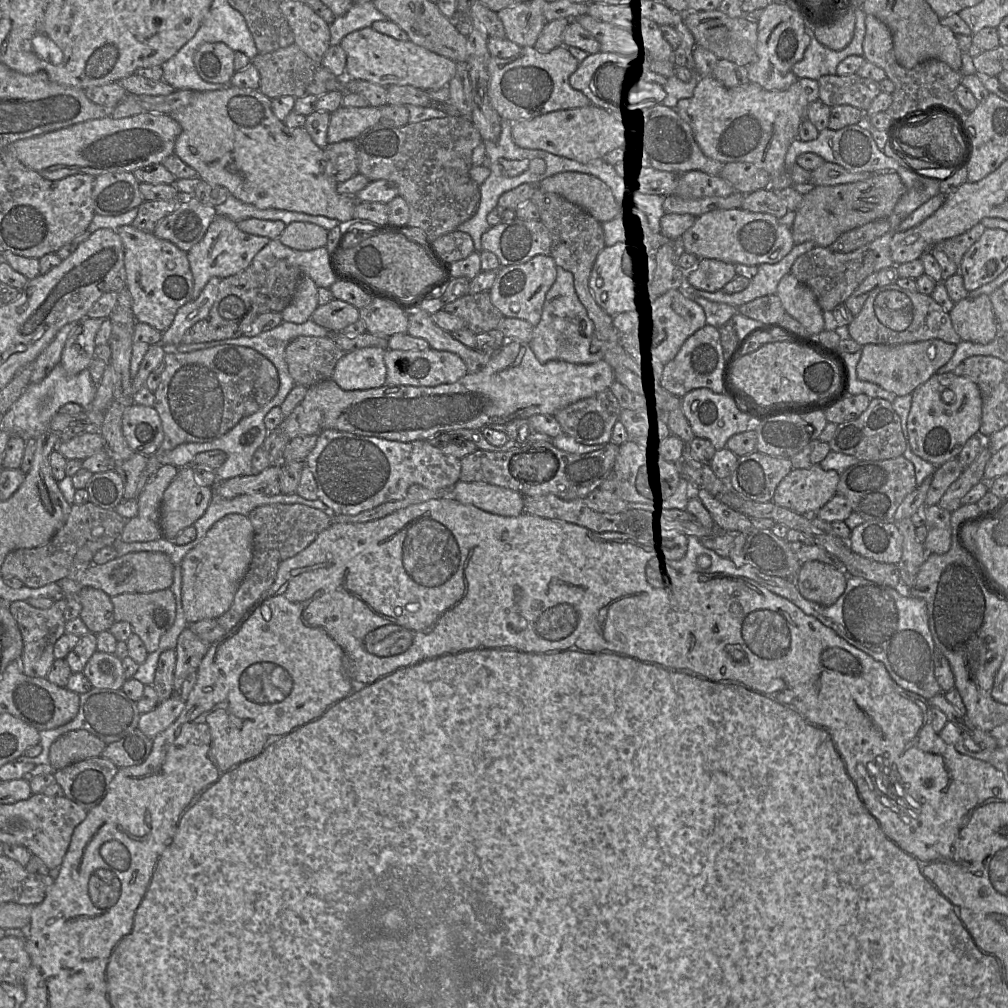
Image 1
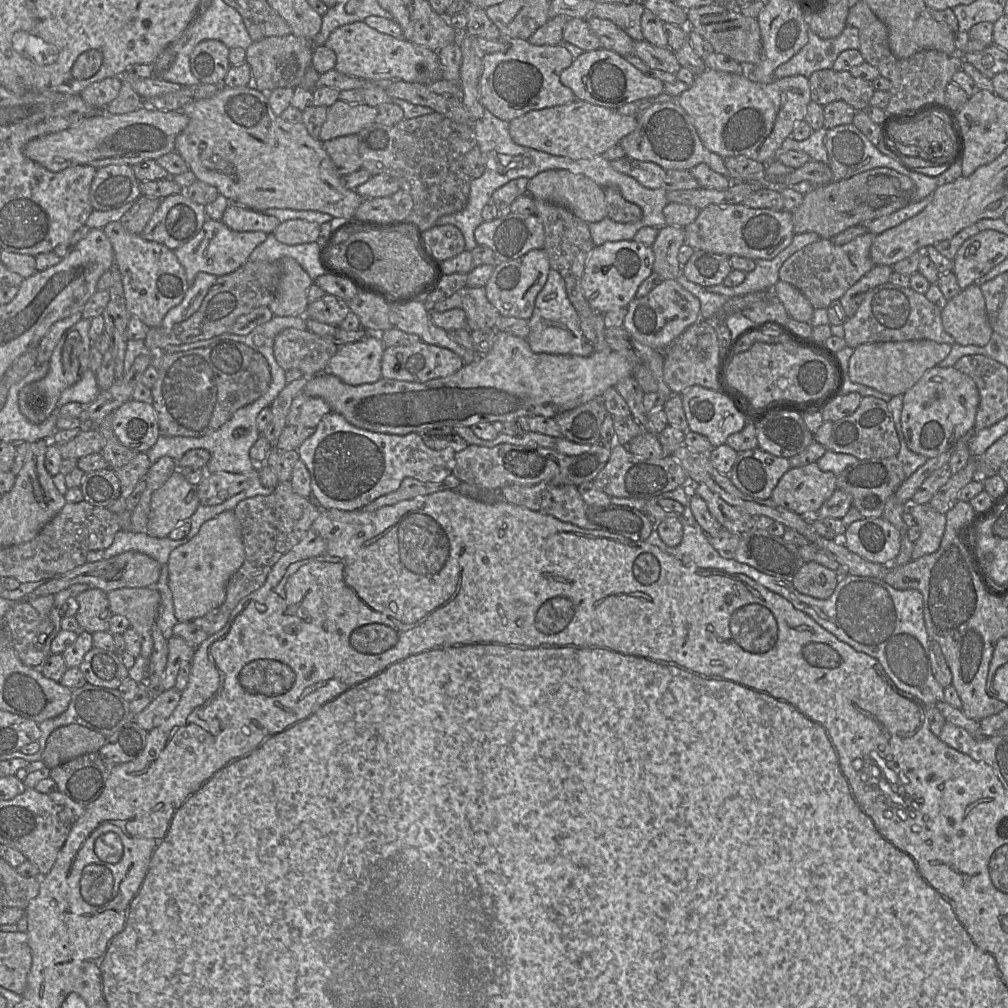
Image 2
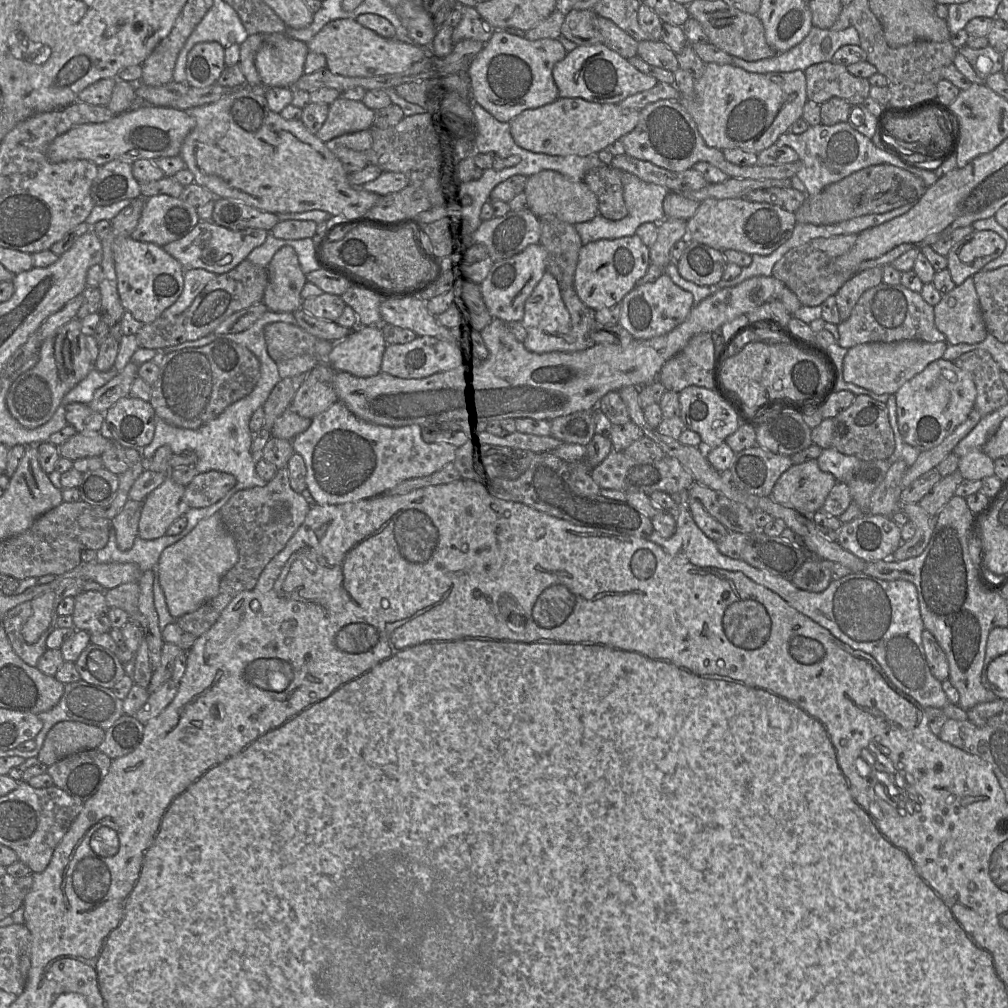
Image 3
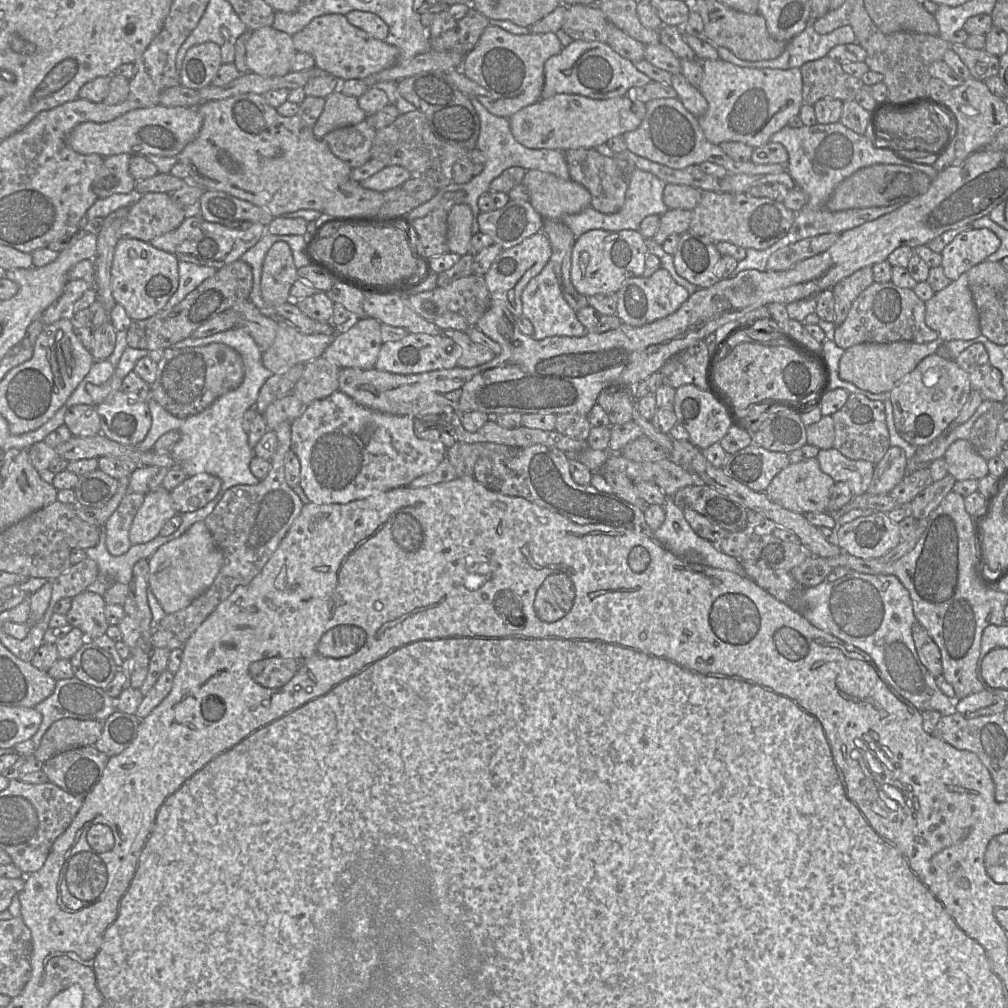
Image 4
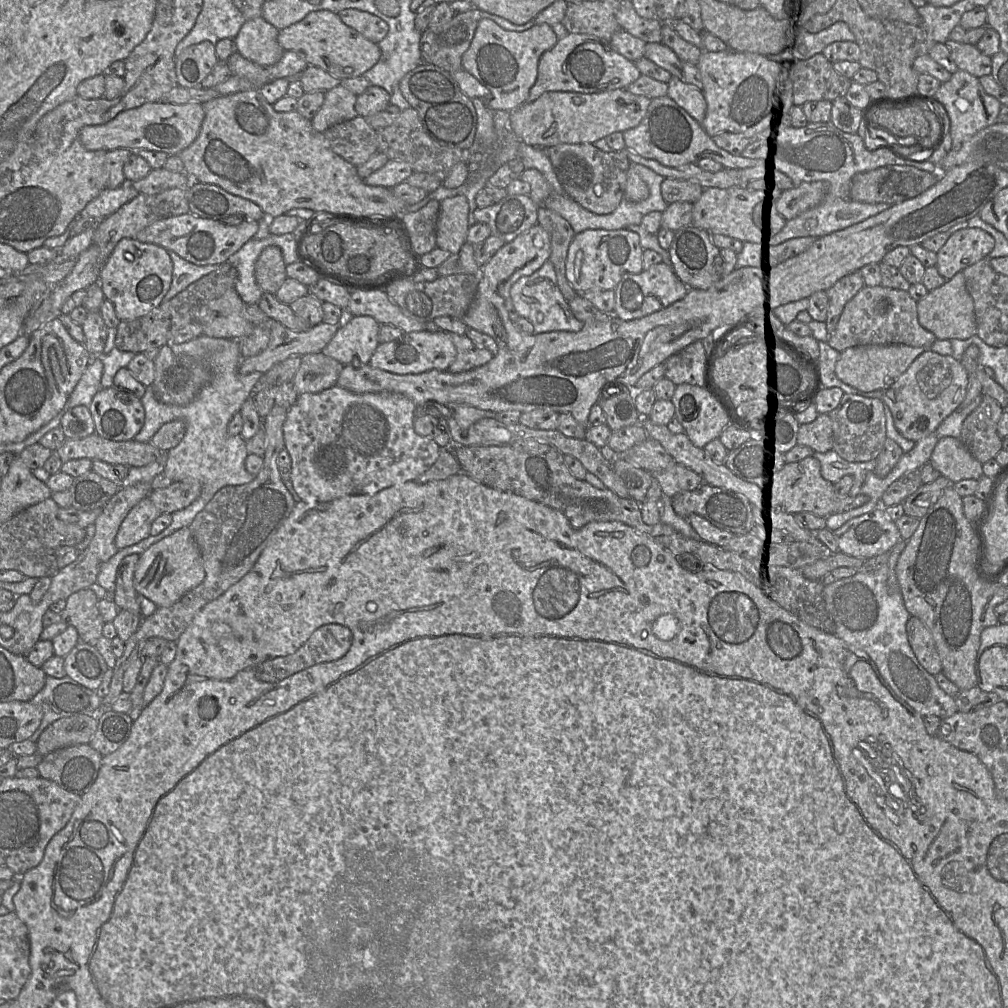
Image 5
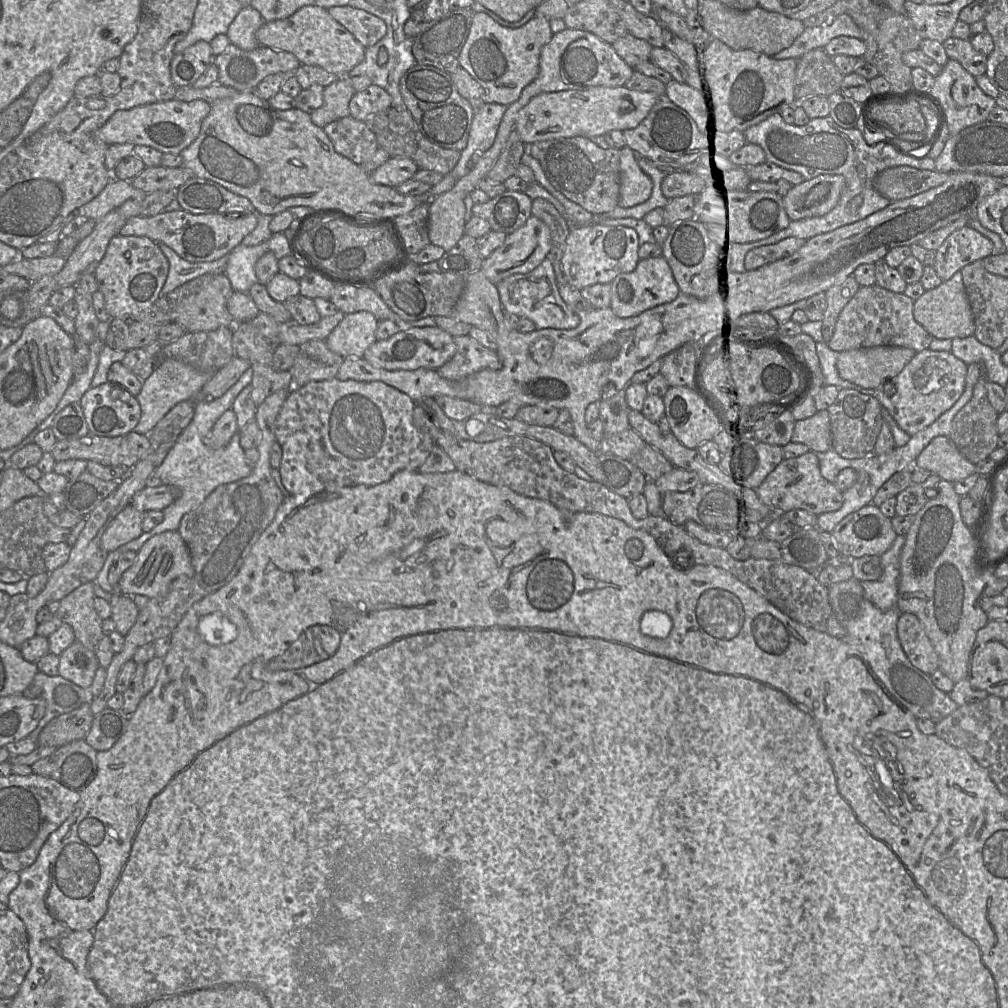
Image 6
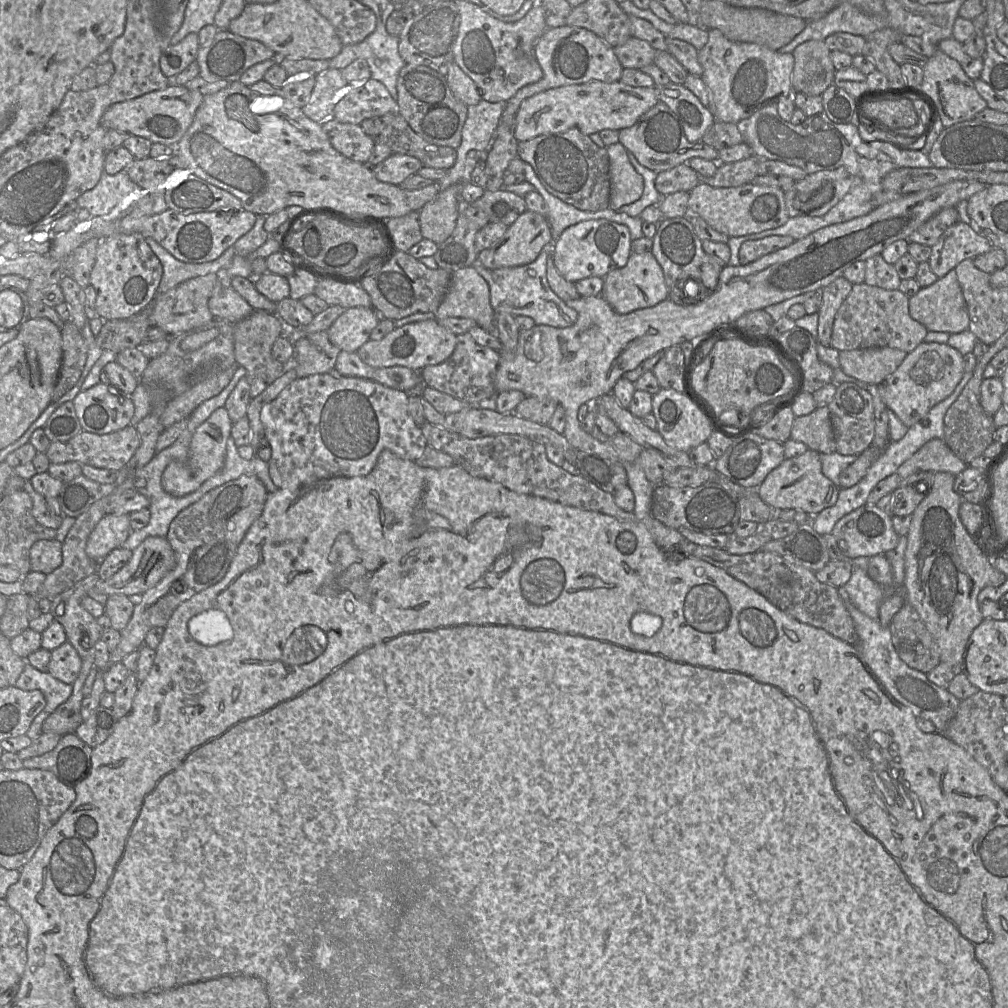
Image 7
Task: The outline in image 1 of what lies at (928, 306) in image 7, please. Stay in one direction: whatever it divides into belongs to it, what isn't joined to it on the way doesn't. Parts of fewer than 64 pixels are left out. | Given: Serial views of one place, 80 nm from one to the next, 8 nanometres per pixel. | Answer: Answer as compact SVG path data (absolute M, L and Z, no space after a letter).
M989 295L964 298L949 312L952 325L963 341L988 344L998 332L998 323Z

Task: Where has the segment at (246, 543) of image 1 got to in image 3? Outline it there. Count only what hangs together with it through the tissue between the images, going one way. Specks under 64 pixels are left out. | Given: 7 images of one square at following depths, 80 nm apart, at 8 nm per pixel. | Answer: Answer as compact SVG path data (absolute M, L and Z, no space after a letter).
M219 513L201 520L188 535L165 548L156 575L171 616L177 619L216 597L222 578L235 566L238 557L235 539L226 530Z

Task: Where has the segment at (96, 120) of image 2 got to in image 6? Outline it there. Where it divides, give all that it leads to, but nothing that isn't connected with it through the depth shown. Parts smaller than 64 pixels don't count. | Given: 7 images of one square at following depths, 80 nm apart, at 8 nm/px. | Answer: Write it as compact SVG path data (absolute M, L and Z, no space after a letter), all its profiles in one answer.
M176 99L118 110L97 130L97 138L107 145L131 143L150 146L162 153L179 154L198 137L210 110L211 104L204 100L185 102Z

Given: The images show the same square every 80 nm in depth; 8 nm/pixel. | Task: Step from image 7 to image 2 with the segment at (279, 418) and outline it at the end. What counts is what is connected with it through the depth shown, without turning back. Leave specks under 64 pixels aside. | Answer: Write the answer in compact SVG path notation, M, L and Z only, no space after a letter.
M333 411L320 420L314 433L299 446L297 452L309 471L311 495L317 499L319 507L343 511L362 509L378 497L396 491L403 479L408 477L422 482L440 482L452 474L455 467L455 452L451 447L441 450L430 448L418 433L392 435L361 429Z

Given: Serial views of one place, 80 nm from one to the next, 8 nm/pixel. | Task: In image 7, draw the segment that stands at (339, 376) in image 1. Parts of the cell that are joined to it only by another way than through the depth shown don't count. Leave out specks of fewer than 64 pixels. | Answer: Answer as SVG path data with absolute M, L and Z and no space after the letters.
M373 307L347 308L327 330L328 338L340 351L357 352L370 339L380 319Z

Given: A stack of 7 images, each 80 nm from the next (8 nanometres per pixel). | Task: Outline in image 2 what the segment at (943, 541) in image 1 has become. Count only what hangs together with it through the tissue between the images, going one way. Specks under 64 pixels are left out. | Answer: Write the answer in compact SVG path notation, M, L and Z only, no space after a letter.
M912 504L906 506L920 527L920 537L914 542L912 560L934 553L940 547L946 528L946 515L933 509L929 504Z

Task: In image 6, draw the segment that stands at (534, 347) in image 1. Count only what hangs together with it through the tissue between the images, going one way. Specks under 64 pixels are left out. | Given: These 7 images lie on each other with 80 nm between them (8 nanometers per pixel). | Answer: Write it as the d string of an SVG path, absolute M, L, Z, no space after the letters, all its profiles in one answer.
M548 257L531 272L513 274L497 283L496 287L503 309L533 321L536 329L574 329L580 323L579 315L571 310L560 296L553 266Z

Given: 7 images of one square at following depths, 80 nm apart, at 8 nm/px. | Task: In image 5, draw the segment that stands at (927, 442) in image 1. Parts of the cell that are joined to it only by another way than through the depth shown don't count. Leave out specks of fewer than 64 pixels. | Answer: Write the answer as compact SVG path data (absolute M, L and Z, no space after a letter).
M927 350L889 387L883 388L882 401L888 405L898 432L914 442L932 434L942 421L964 401L968 373L953 356Z

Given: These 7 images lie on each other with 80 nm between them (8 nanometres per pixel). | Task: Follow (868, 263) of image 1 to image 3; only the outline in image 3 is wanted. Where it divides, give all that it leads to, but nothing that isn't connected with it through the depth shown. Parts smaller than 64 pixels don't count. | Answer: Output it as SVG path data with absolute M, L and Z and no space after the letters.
M858 234L834 235L812 239L789 250L773 267L772 276L782 281L796 294L803 306L821 306L855 274L851 271L834 270L834 260L851 250Z

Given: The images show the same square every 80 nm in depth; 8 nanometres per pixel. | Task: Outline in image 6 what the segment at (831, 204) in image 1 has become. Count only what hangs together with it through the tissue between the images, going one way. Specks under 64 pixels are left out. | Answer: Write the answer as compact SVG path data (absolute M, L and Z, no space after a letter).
M896 166L880 172L873 186L891 202L902 200L943 184L949 173L937 170L917 169L911 166Z

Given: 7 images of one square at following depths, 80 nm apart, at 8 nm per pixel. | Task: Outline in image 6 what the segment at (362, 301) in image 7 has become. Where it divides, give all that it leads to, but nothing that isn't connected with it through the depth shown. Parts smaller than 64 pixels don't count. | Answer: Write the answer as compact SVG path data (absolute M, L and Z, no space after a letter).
M335 285L328 300L344 314L367 311L379 321L390 320L396 323L401 330L408 329L407 321L393 312L373 287Z

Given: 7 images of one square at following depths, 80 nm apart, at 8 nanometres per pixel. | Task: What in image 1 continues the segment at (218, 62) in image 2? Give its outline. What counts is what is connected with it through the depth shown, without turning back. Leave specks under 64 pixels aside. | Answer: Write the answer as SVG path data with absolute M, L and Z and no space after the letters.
M223 42L201 45L193 62L200 77L209 83L229 84L235 73L235 51Z

